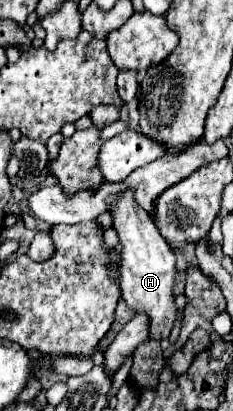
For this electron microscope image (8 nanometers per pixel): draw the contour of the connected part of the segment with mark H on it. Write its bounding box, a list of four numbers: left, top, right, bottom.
[113,192,175,340]

